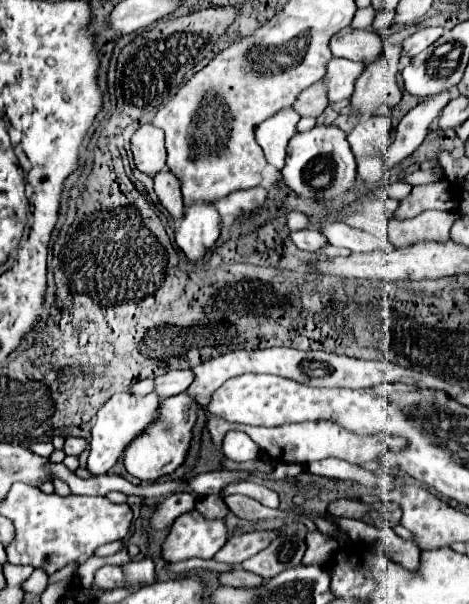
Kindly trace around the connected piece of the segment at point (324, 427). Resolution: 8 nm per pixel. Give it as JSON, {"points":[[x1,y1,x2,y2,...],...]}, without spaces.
{"points":[[209,416,209,426,207,428,209,428,211,440,217,448,221,448,221,442,223,442,223,438,229,430,239,430,239,432,245,432,249,438,253,438,253,442,257,442,265,450,265,454,269,454,273,460,281,460,281,462,289,462,289,464,309,464,309,462,323,460,323,458,341,458,341,460,347,460,351,464,361,466,369,460,377,460,381,450,385,450,387,446,403,450,403,440,401,438,387,438,383,434,357,436,349,430,343,430,341,426,337,426,331,420,285,424,285,426,275,426,275,428,253,428,253,426,245,426,245,424,231,424,231,422,227,424,221,418]]}

